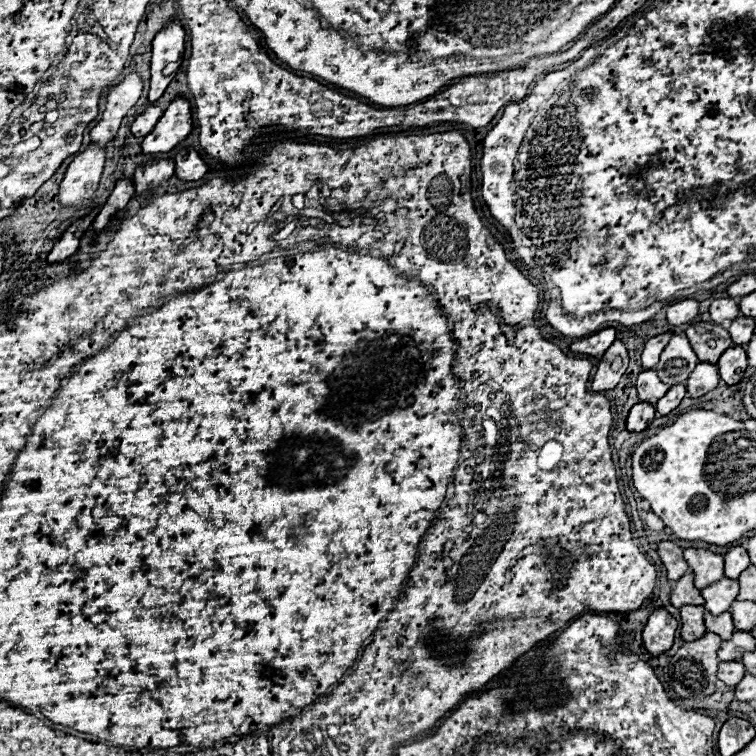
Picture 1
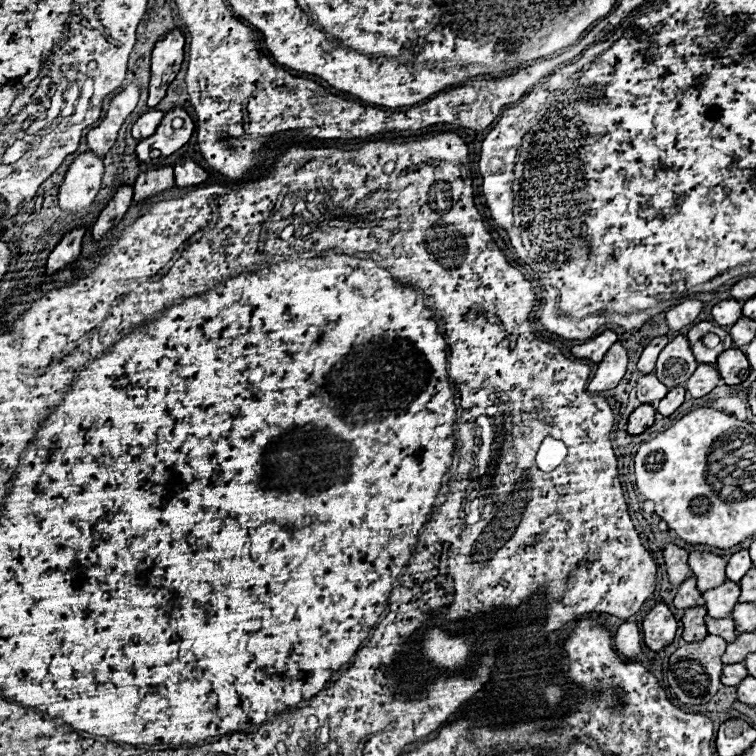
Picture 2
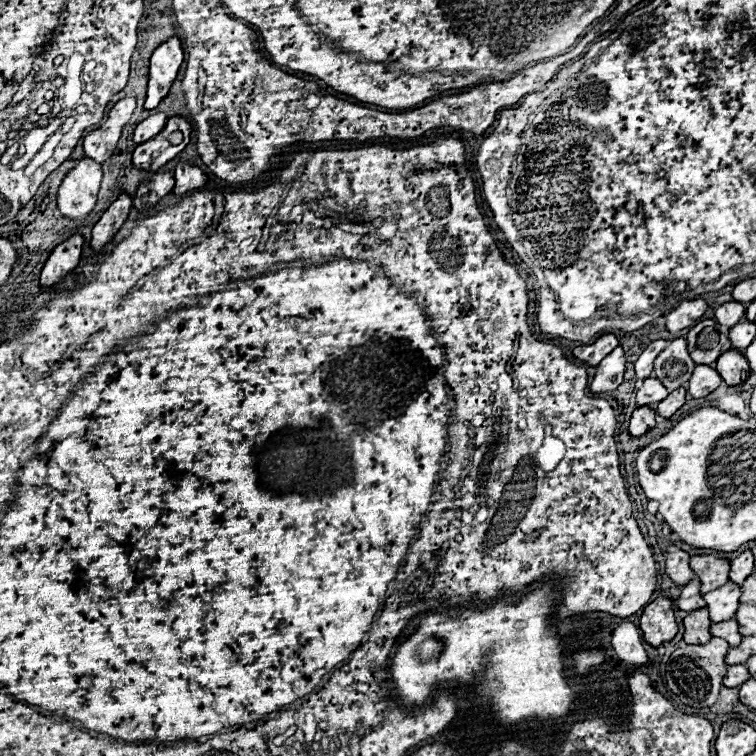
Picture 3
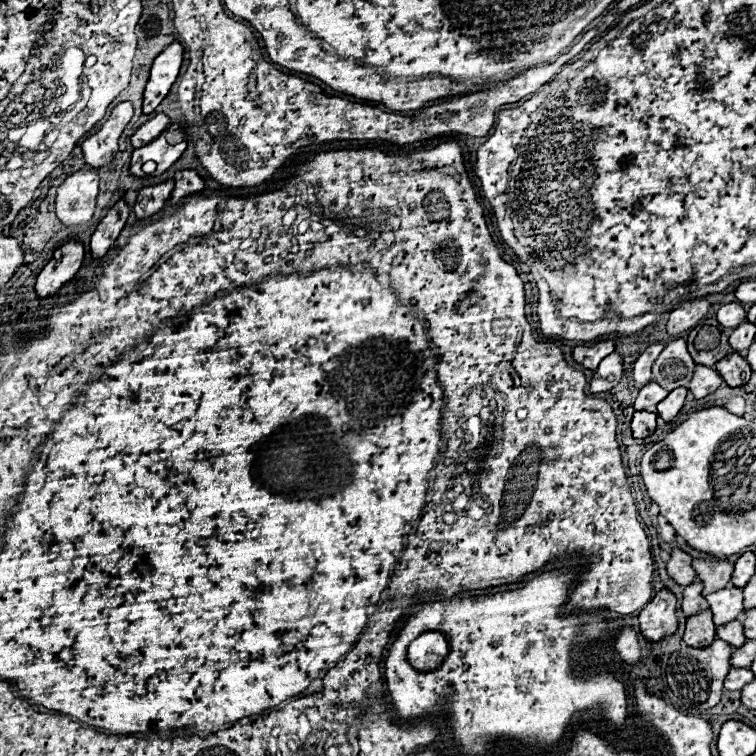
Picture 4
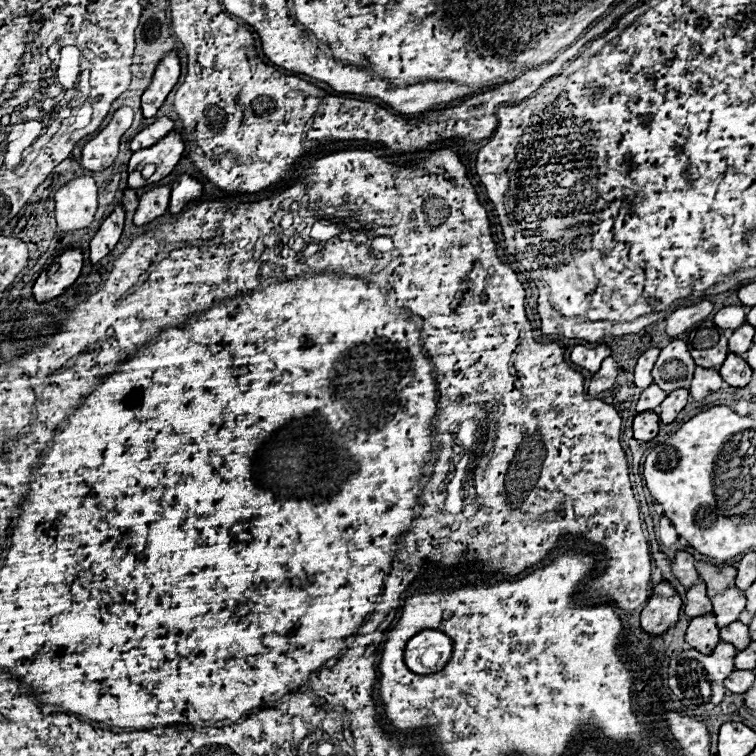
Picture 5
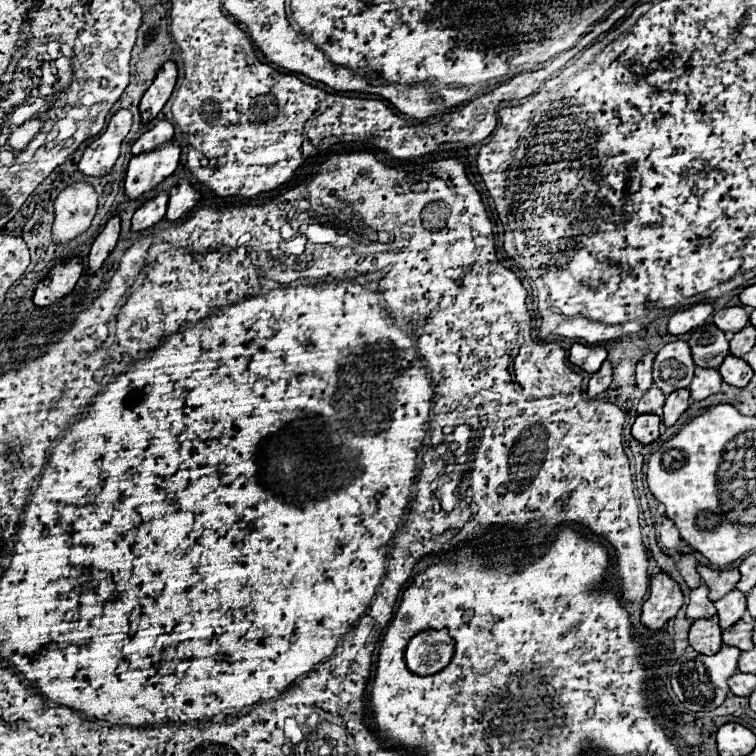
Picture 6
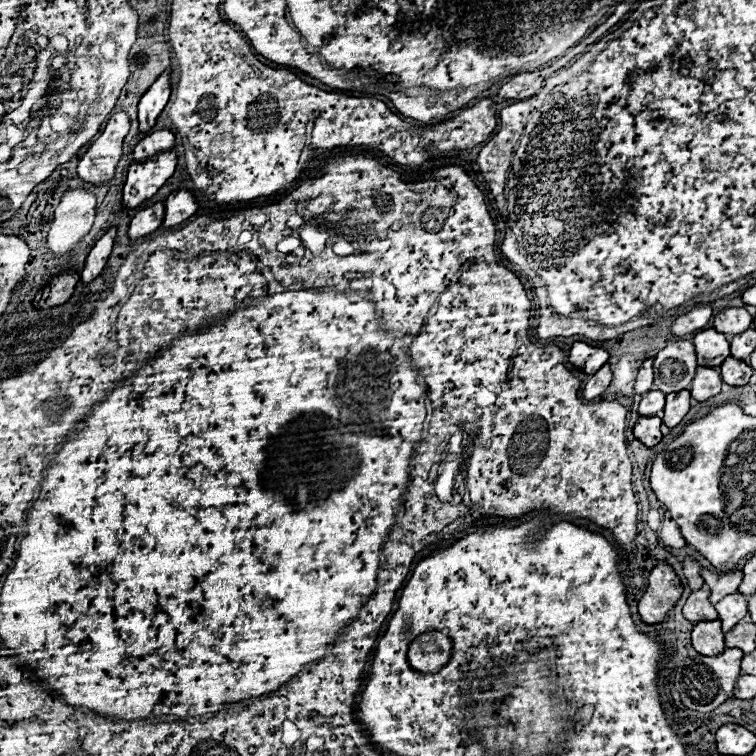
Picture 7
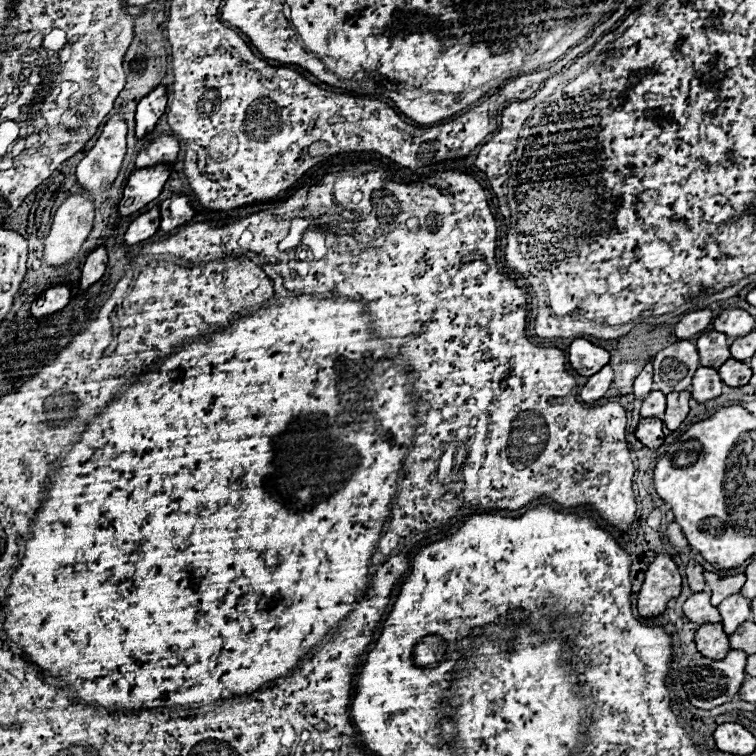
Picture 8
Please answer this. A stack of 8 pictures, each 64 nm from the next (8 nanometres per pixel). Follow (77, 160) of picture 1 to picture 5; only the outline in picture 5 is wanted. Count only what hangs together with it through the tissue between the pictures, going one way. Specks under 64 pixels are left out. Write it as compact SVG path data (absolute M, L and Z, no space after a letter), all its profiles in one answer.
M80 176L66 182L54 196L56 220L60 232L72 232L90 226L96 212L98 186L92 176Z

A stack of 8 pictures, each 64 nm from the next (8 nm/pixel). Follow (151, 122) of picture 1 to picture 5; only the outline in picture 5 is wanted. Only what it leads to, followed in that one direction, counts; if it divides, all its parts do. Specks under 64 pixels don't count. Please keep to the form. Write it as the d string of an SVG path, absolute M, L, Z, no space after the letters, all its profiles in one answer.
M166 116L158 118L154 124L146 126L142 132L138 132L138 134L132 138L132 142L130 142L132 152L156 144L156 142L158 142L160 138L164 138L172 128L174 128L174 122L172 122L170 118L166 118Z

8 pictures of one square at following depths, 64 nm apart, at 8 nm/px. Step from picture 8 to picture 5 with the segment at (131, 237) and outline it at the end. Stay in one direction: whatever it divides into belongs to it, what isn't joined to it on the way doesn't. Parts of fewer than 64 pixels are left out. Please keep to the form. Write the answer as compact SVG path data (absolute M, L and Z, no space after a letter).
M160 186L160 188L152 188L152 190L144 192L140 196L140 202L138 202L138 208L134 214L134 224L144 226L150 220L162 216L168 210L170 194L172 194L172 186Z

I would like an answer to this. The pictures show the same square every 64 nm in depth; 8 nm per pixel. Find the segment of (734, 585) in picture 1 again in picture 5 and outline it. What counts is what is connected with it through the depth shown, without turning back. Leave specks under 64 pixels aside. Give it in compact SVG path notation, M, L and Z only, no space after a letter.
M728 588L728 590L712 596L710 600L712 600L712 606L714 606L714 616L716 616L718 628L736 622L738 616L740 616L740 612L746 606L744 592L736 590L736 588Z

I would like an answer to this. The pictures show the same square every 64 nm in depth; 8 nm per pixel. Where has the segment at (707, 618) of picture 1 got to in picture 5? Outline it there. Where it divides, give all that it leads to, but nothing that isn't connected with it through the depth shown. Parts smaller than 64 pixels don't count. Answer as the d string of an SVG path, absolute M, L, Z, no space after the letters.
M736 620L736 622L720 628L720 640L736 646L736 650L744 650L744 646L748 646L748 642L750 642L746 628L748 628L746 624Z

